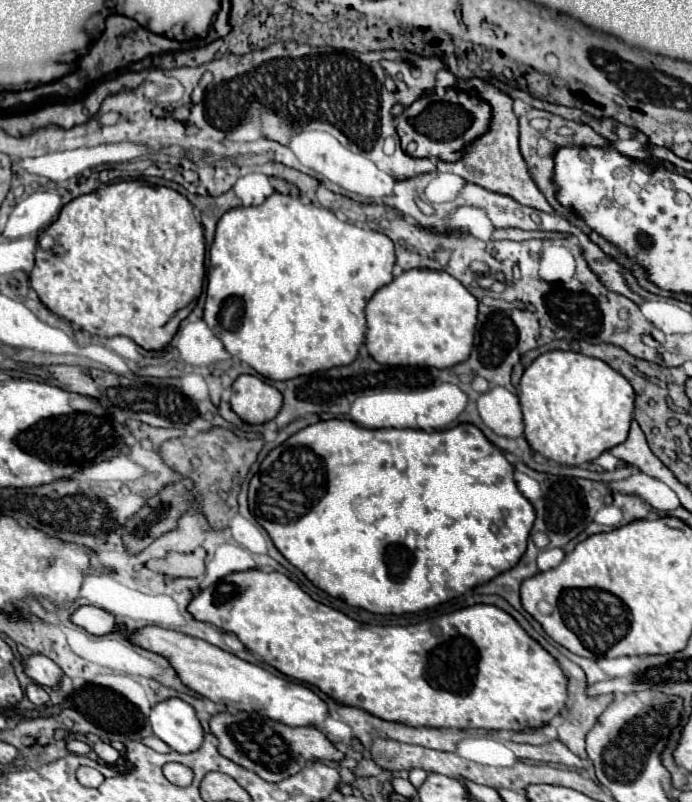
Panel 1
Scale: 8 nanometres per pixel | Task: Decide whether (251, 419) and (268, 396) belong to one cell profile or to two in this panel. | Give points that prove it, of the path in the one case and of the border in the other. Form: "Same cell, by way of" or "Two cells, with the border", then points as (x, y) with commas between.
Same cell, by way of (253, 403)

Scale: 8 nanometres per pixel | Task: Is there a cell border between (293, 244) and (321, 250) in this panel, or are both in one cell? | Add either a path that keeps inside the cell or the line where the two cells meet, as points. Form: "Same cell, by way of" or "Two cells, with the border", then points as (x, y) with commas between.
Same cell, by way of (296, 246)

